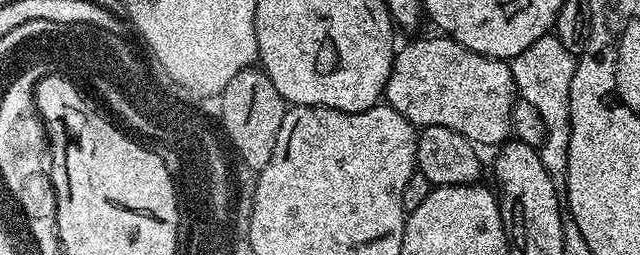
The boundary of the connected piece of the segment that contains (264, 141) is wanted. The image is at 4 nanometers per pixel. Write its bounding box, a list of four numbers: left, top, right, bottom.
[225,72,287,170]

